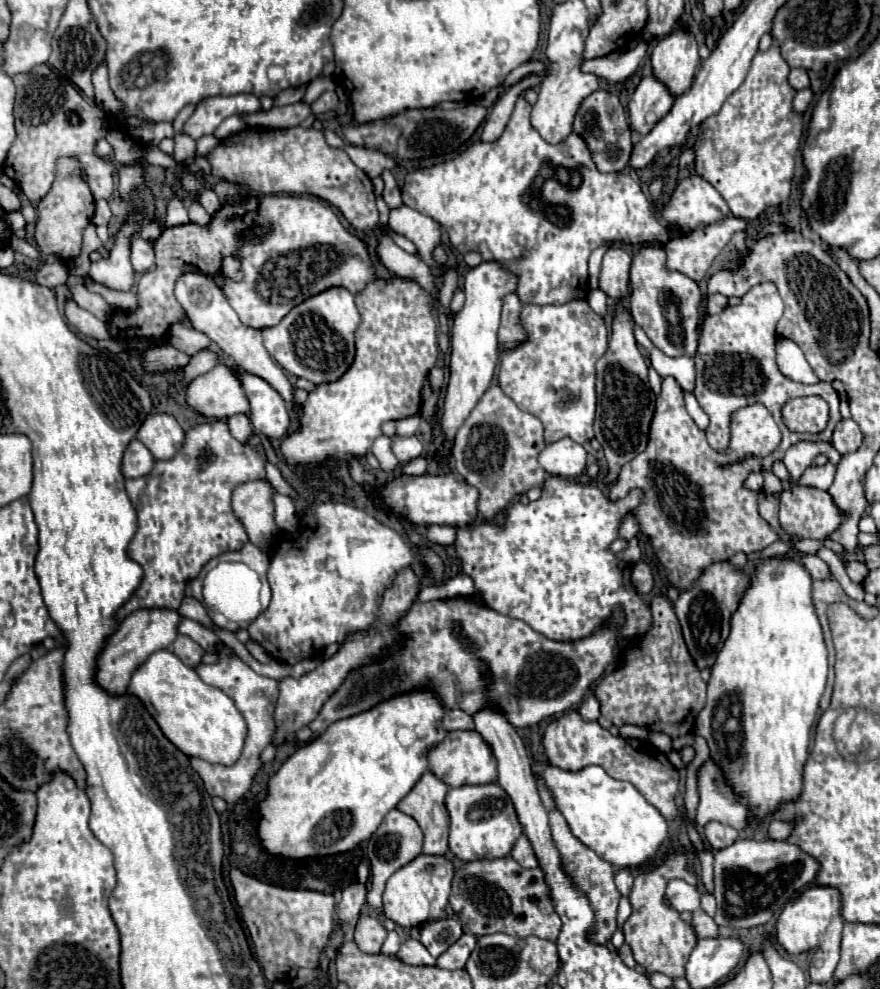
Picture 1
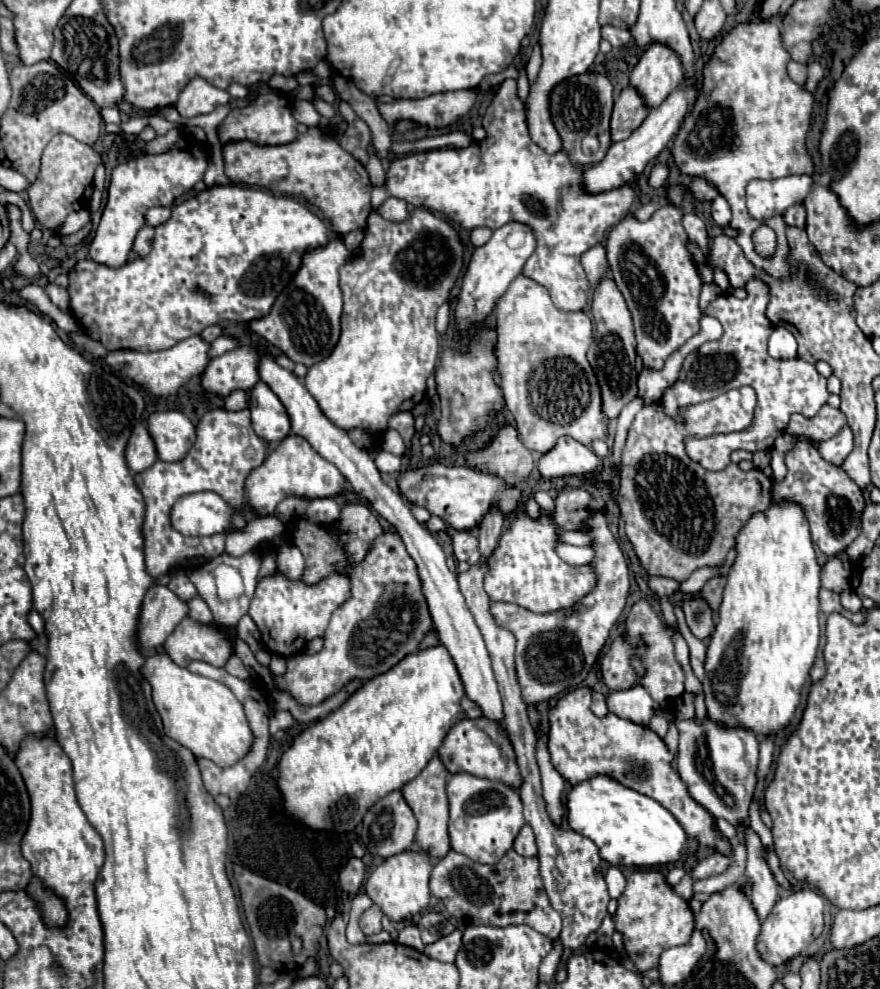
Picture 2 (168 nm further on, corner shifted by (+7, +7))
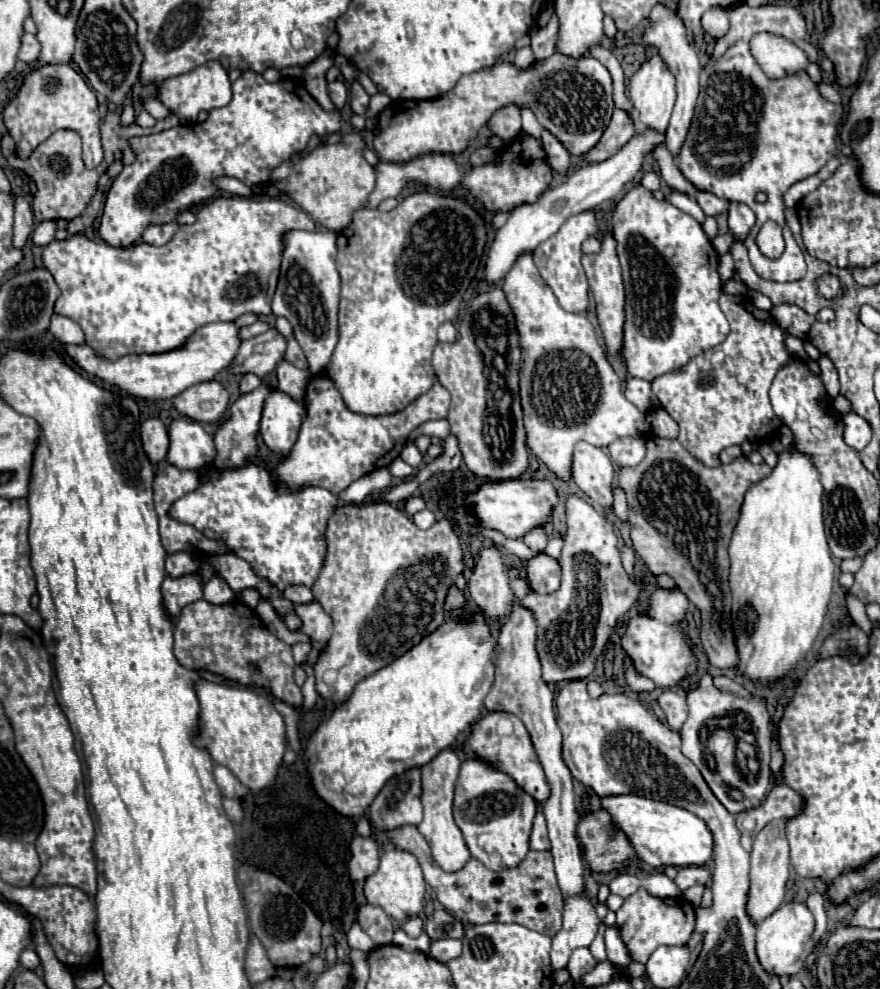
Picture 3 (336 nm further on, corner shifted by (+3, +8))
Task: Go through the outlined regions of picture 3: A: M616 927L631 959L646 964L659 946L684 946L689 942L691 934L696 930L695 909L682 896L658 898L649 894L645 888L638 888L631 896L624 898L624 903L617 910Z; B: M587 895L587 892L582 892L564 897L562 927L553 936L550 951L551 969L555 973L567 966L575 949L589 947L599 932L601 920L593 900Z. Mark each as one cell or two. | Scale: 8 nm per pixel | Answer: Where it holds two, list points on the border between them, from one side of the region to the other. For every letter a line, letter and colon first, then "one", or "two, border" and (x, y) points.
A: one
B: one

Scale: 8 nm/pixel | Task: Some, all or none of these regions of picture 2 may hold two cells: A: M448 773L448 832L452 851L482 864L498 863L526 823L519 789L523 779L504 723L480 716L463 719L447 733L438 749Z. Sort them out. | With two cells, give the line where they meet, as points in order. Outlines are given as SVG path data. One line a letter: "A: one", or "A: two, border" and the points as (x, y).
A: two, border (450, 774), (454, 772), (470, 772), (476, 776), (499, 780), (518, 790)

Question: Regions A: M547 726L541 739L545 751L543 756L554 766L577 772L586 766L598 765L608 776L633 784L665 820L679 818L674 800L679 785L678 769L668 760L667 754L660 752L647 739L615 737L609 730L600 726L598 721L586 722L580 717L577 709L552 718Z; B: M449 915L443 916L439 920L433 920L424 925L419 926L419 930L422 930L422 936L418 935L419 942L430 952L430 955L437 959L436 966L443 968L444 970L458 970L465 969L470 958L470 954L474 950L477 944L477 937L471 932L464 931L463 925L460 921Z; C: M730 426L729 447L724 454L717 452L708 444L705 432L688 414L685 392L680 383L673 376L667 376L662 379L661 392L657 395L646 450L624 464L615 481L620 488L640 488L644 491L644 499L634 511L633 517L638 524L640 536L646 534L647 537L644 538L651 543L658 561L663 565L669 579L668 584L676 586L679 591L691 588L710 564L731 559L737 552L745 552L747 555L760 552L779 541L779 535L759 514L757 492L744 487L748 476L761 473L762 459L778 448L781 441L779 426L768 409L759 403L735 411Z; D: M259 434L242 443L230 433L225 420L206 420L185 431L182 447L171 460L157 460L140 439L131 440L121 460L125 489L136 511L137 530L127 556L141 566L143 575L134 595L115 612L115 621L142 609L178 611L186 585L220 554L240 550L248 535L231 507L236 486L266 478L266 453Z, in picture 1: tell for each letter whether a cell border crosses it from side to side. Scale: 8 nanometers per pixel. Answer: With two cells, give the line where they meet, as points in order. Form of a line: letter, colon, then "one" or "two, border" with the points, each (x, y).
A: one
B: two, border (464, 931), (450, 945), (436, 958)
C: one
D: two, border (155, 461), (146, 475), (125, 479)

